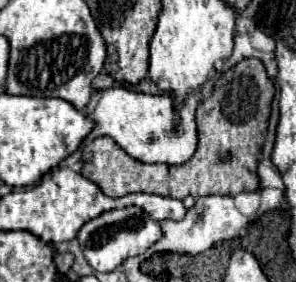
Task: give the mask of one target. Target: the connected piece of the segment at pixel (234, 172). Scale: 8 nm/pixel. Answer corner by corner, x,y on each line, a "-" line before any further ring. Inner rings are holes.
256,58
242,60
216,80
212,96
198,106
198,148
188,162
180,166
144,164
128,156
120,146
116,146
112,138
100,136
84,146
84,164
80,174
92,180
110,198
120,198
132,192
146,192
182,200
188,194
194,198
208,194
236,196
238,192
256,190
258,154
264,142
272,98
274,84
268,80
264,64

